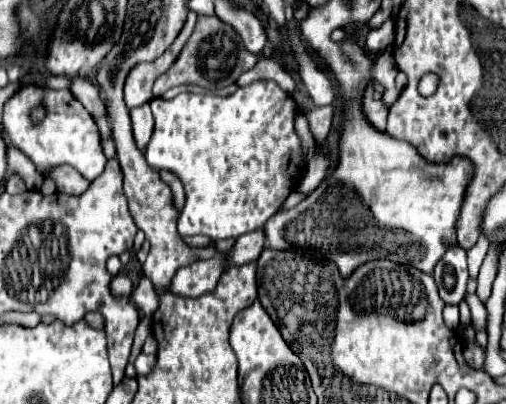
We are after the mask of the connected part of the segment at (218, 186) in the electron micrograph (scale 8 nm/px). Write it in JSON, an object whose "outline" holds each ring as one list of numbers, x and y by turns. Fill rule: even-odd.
{"outline":[[271,80,243,86,227,98,213,94,179,94,173,100,155,98,151,100,151,110,155,130,145,148,145,160,151,168,175,172,183,180,187,202,177,222,181,236,203,234,213,240,225,240,263,228,305,170,301,142,293,128,295,102]]}

